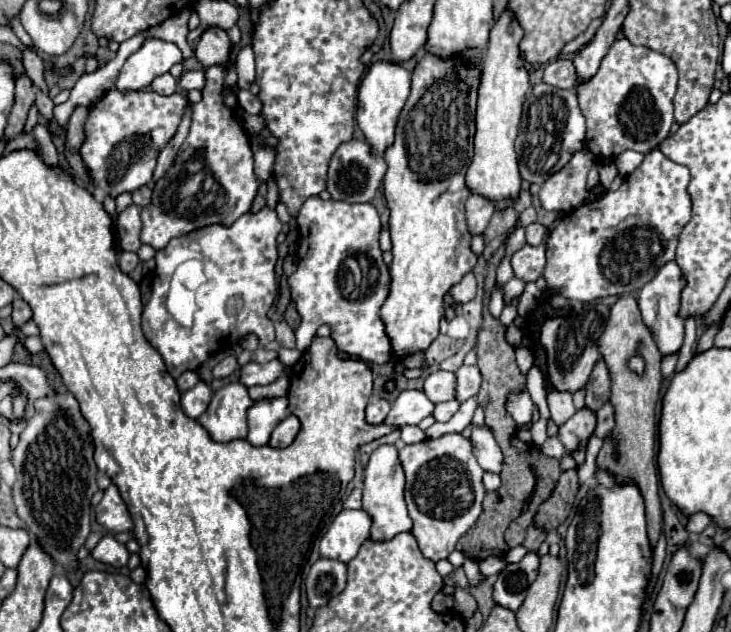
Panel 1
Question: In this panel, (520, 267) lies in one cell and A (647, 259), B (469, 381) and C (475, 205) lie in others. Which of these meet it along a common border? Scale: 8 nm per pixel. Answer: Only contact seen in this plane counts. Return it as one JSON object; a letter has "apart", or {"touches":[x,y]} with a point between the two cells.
{"A":{"touches":[545,257]},"B":"apart","C":"apart"}

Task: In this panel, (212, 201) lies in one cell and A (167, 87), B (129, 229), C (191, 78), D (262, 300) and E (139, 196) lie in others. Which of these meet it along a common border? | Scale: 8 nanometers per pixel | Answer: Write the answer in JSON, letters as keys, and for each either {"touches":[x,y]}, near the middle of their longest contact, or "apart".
{"A":"apart","B":{"touches":[142,226]},"C":{"touches":[204,80]},"D":{"touches":[202,227]},"E":{"touches":[151,197]}}

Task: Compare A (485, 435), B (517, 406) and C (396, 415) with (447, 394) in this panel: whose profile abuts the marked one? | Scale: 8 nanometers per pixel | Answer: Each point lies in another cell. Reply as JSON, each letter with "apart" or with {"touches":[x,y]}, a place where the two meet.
{"A":"apart","B":"apart","C":{"touches":[427,397]}}

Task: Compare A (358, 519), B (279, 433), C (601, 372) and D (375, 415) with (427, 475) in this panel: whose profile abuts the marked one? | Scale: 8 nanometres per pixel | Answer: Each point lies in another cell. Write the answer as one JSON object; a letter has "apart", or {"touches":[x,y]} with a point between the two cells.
{"A":"apart","B":"apart","C":"apart","D":"apart"}

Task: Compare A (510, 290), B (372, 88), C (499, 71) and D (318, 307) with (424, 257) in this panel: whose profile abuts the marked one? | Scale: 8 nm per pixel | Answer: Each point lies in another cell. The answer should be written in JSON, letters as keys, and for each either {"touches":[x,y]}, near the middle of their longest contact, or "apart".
{"A":"apart","B":{"touches":[400,113]},"C":{"touches":[474,133]},"D":{"touches":[381,318]}}

